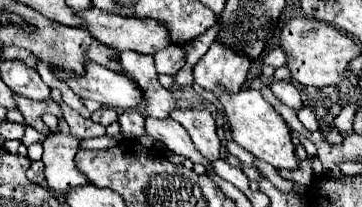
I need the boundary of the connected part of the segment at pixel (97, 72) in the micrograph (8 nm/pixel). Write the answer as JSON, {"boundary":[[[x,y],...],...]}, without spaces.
{"boundary":[[[94,62],[88,66],[84,74],[76,74],[66,84],[72,88],[76,96],[96,100],[110,108],[134,110],[146,104],[144,92],[138,90],[138,86],[130,78]]]}

